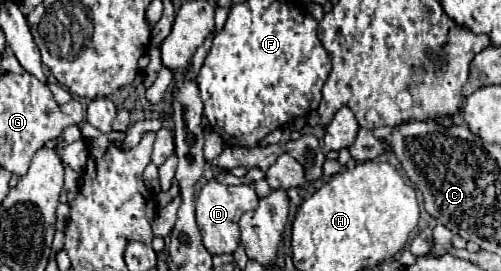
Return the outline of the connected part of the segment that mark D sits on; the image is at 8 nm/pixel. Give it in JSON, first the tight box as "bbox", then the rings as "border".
{"bbox":[197,178,259,254],"border":[[[215,178],[209,180],[197,196],[197,226],[203,236],[203,244],[211,254],[231,254],[239,246],[239,218],[241,214],[255,210],[259,196],[253,186],[225,186]]]}

